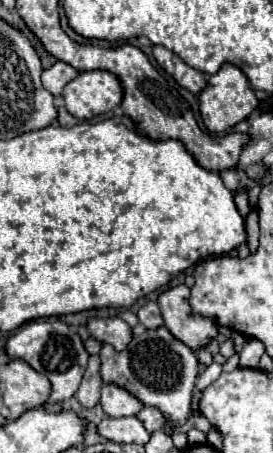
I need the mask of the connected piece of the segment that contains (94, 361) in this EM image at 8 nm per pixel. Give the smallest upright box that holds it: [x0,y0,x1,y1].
[76,356,102,408]

